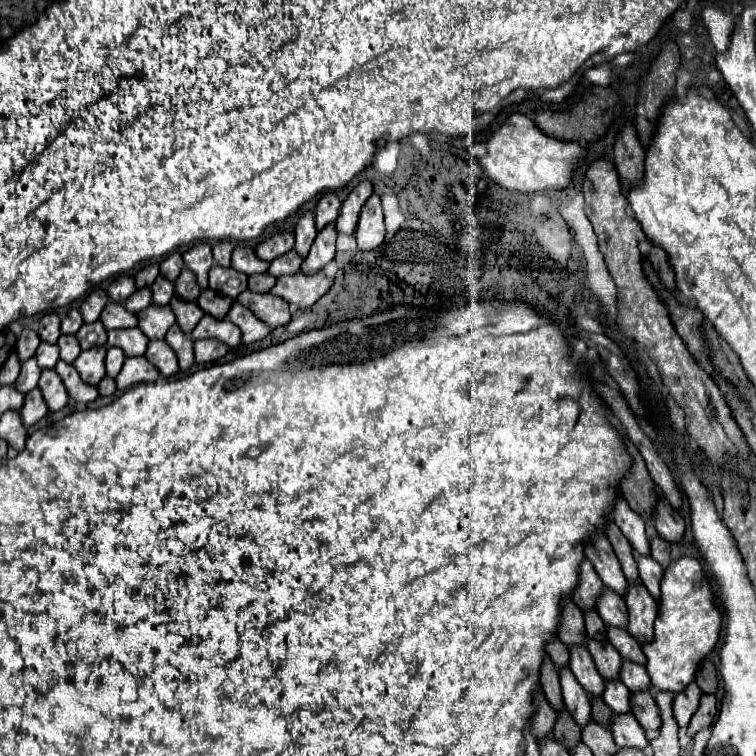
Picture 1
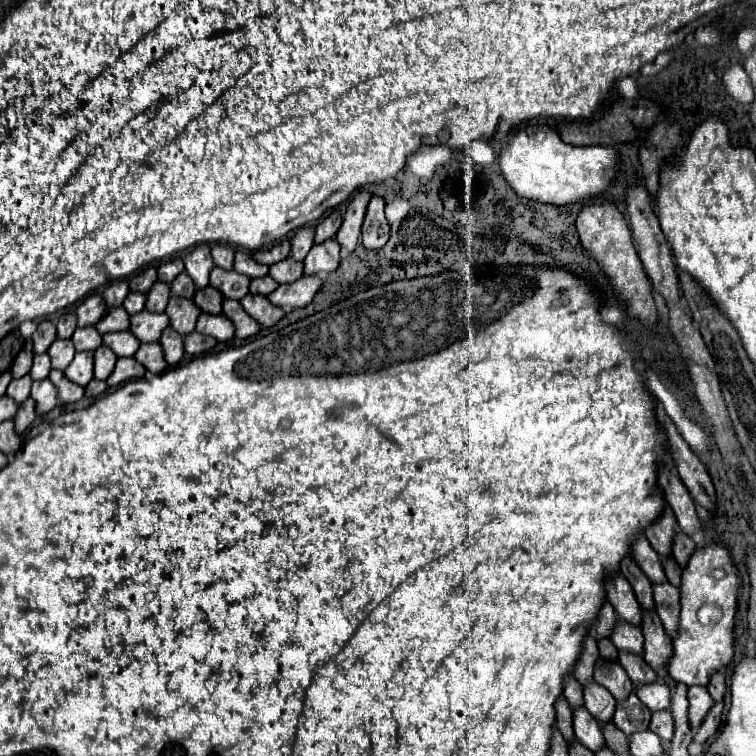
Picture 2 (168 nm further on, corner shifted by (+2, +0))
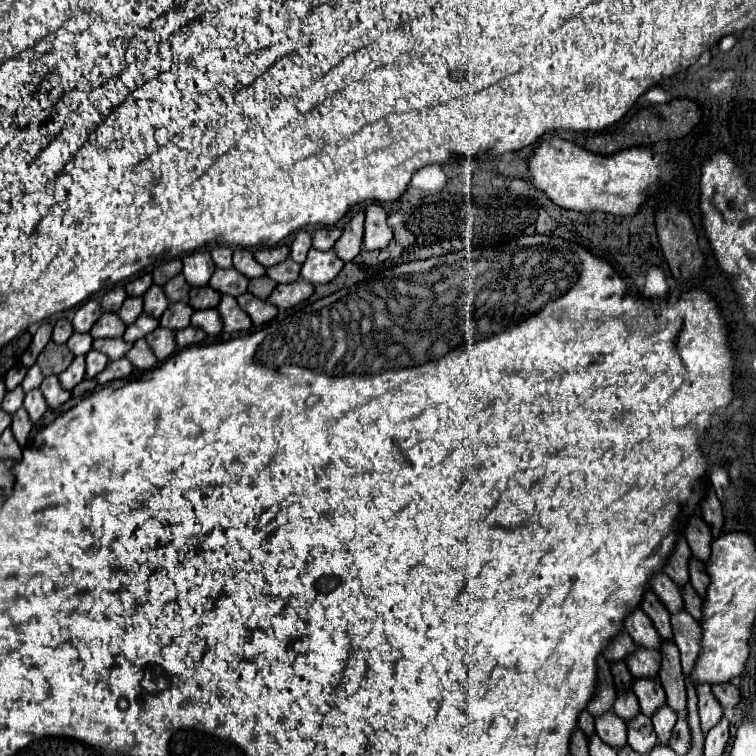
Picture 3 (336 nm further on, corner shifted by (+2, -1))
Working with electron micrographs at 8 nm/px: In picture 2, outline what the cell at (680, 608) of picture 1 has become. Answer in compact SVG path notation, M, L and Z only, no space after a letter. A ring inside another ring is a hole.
M709 545L695 549L687 567L681 573L681 613L679 627L673 643L673 655L665 665L667 675L675 683L707 685L713 671L725 667L733 659L733 625L737 609L737 589L739 577L733 567L731 555L725 547Z

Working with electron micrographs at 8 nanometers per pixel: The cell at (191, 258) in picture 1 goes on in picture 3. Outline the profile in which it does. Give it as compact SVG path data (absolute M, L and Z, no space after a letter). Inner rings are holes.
M193 252L183 258L183 276L191 286L205 286L213 270L215 264L209 252Z

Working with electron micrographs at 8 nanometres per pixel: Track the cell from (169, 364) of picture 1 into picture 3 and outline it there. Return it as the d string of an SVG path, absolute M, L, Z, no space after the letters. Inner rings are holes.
M143 338L133 344L133 348L125 354L125 358L127 358L133 366L137 366L139 370L149 370L149 368L153 368L153 366L157 364L155 354L151 352L151 348L147 346L147 342L145 342Z

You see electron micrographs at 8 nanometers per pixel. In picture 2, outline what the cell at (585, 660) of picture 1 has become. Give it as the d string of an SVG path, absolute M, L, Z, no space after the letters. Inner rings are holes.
M589 681L583 687L583 699L585 699L587 711L595 719L599 719L601 723L603 723L603 719L611 719L611 711L615 711L615 699L605 687L597 685L595 681Z

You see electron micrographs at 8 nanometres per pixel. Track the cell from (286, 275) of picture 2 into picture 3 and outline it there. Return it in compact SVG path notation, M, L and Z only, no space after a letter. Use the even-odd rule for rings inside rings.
M287 258L281 264L275 264L275 266L267 268L267 276L273 278L275 282L295 282L299 278L299 268L301 266L297 262Z

